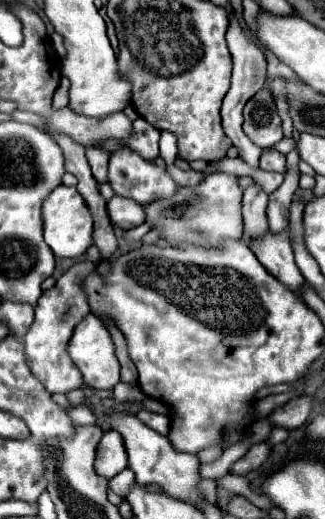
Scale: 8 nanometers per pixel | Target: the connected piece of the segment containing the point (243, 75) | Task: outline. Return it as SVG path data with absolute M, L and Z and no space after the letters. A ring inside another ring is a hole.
M232 18L230 26L228 26L228 34L226 34L226 40L228 40L228 48L230 48L230 54L232 54L232 62L234 62L234 70L232 70L232 84L230 84L230 90L226 92L224 96L224 102L222 102L222 126L224 126L224 132L226 136L234 142L234 146L238 148L240 152L240 158L246 160L250 166L258 166L258 158L262 154L262 148L258 148L244 132L242 132L242 108L244 104L264 86L266 82L266 58L262 54L262 50L250 42L238 20Z

